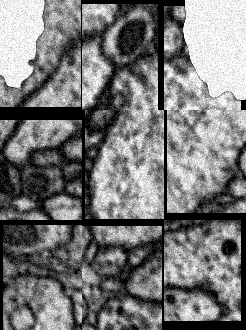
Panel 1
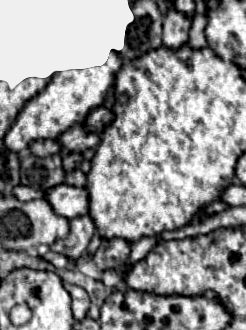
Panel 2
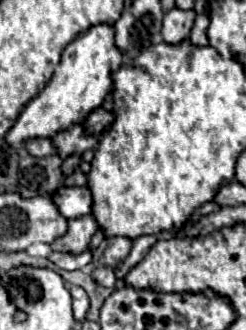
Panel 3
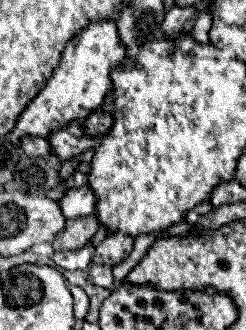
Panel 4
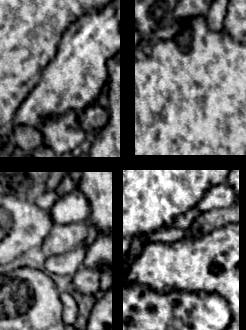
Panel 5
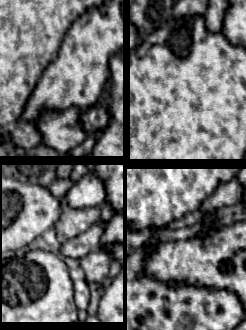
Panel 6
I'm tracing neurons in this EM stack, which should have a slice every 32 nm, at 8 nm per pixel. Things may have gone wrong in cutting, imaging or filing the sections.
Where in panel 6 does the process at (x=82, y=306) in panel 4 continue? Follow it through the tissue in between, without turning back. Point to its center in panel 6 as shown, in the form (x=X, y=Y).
(x=82, y=289)

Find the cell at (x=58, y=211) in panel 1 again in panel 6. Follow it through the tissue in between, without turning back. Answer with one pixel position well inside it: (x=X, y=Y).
(x=90, y=192)

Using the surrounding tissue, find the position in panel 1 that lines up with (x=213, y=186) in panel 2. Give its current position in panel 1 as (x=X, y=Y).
(x=215, y=178)

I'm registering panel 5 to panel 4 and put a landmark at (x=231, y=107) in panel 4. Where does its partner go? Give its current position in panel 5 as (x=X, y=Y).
(x=242, y=97)

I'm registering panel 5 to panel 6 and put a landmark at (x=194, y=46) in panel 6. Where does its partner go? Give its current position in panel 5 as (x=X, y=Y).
(x=199, y=42)

